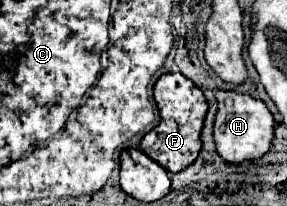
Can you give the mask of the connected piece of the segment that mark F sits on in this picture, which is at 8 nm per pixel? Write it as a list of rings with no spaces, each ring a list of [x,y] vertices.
[[[164,73],[154,85],[154,99],[160,109],[160,123],[142,137],[140,149],[148,157],[154,157],[164,169],[172,173],[182,171],[198,157],[202,147],[200,131],[208,111],[206,97],[196,87],[196,83],[184,77],[182,73]]]

